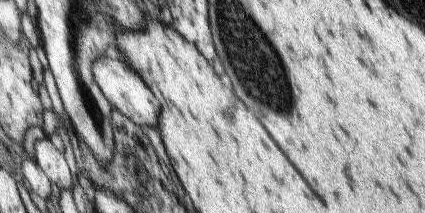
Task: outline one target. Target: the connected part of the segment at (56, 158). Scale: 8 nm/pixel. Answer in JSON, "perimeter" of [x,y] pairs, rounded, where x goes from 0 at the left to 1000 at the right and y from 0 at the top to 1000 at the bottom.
{"perimeter":[[[120,643],[89,657],[80,746],[104,789],[118,840],[134,864],[146,897],[174,878],[174,817],[169,784],[155,746],[155,728],[136,700]]]}

